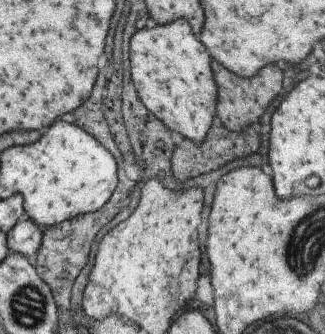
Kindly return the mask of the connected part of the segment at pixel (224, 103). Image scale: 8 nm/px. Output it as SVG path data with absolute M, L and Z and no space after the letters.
M212 62L212 70L214 70L214 80L218 84L217 122L229 131L240 133L248 131L249 128L256 128L270 102L282 92L282 72L276 66L262 68L251 80L228 72L218 62Z

